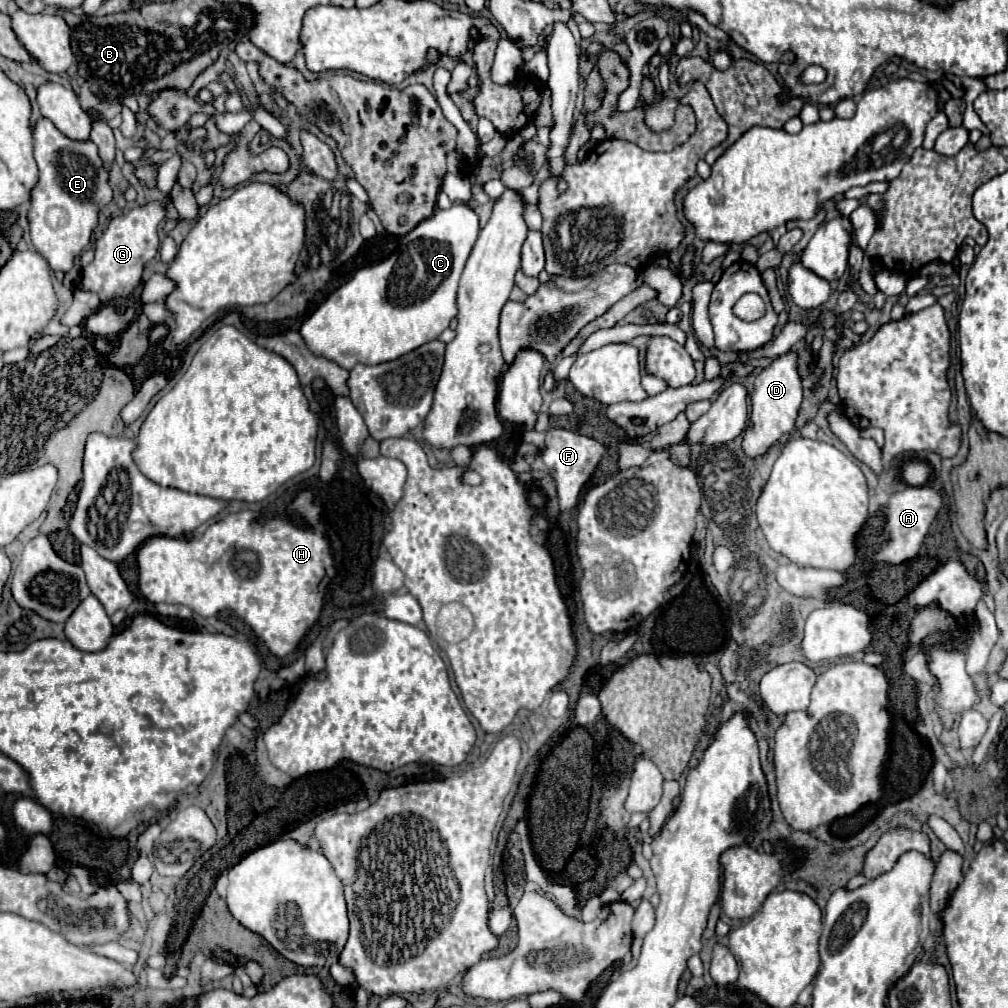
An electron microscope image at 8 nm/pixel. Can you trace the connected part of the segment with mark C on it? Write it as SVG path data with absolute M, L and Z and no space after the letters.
M454 203L446 211L436 211L430 219L418 223L408 235L404 235L404 253L396 253L386 261L360 269L348 283L336 289L300 327L300 335L308 349L316 355L324 355L352 369L356 363L378 365L384 361L394 361L404 353L422 347L438 339L438 335L456 317L456 289L462 269L470 257L470 251L478 239L480 221L472 207L466 203Z

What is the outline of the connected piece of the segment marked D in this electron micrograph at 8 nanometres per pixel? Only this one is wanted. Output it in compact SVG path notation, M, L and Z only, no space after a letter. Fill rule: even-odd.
M786 353L756 377L756 387L754 393L750 395L752 399L750 425L746 427L744 441L742 441L742 451L746 457L754 459L764 455L784 433L790 433L794 429L798 407L802 403L802 385L796 365L798 365L798 357L794 353Z

